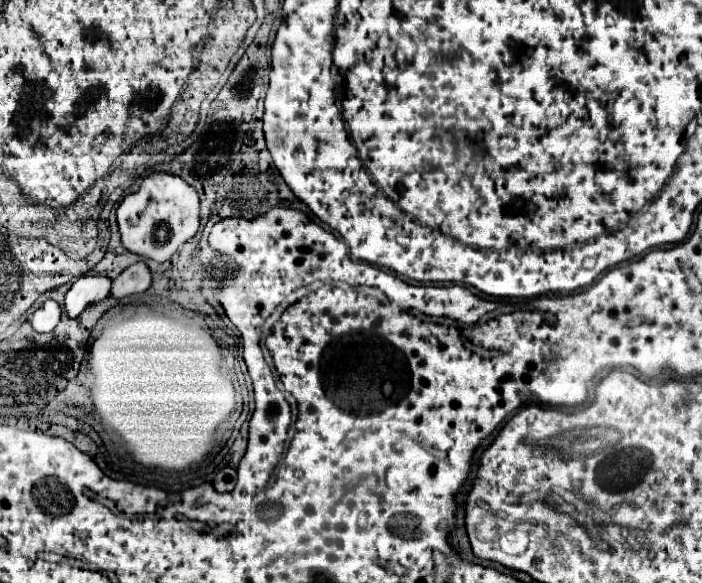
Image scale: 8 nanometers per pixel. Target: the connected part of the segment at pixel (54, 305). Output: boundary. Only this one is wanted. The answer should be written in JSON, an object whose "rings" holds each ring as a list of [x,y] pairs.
{"rings":[[[47,299],[47,301],[43,303],[43,307],[37,309],[37,311],[31,315],[31,325],[33,325],[33,329],[39,331],[39,333],[49,333],[49,331],[55,329],[55,325],[57,325],[59,319],[61,319],[61,315],[63,315],[61,305],[59,305],[57,301],[53,301],[53,299]]]}

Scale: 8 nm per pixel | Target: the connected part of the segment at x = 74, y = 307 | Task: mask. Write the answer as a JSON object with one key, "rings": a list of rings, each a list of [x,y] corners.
{"rings":[[[81,275],[73,281],[73,287],[65,295],[65,313],[77,317],[85,307],[103,301],[111,293],[113,281],[105,275]]]}

